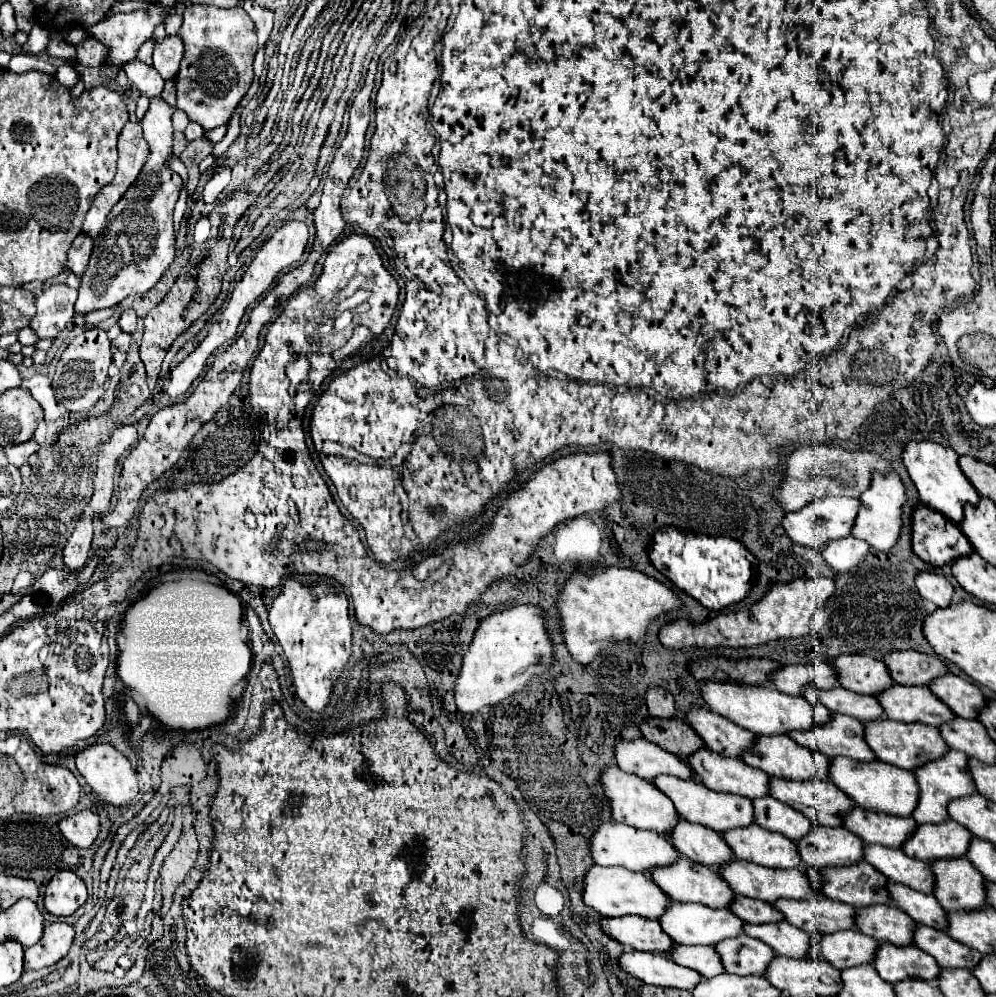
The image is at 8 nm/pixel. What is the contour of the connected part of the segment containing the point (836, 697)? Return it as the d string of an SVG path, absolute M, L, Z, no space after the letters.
M808 689L804 693L804 697L810 703L822 703L826 705L832 713L842 713L842 715L850 715L860 719L862 723L866 721L876 721L884 717L884 709L878 703L876 697L872 695L858 695L852 693L848 689L832 689L832 691L824 691L824 689Z

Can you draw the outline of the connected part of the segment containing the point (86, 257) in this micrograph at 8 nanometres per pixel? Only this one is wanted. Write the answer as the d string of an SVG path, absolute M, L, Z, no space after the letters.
M80 233L70 251L68 251L68 261L66 261L66 267L76 273L76 275L82 275L84 269L88 267L88 261L90 261L90 253L92 253L92 237L88 237L86 233Z

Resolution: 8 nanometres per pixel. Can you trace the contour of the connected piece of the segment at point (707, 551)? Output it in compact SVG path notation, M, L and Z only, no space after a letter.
M660 529L654 535L650 559L654 567L664 573L678 589L686 591L712 611L720 611L746 599L752 593L752 569L758 567L758 559L736 539L678 533L678 529Z

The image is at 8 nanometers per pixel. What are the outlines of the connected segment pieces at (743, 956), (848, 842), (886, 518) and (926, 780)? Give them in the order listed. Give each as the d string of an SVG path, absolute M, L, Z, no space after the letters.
M738 935L730 941L718 943L718 953L726 965L726 973L736 975L758 975L762 977L776 957L774 949L764 941L758 941L748 935Z
M814 825L814 829L798 841L798 853L806 867L848 867L864 861L864 841L848 829Z
M894 471L888 475L874 473L870 489L866 489L866 493L862 493L860 503L862 505L860 505L860 511L858 511L854 529L852 529L852 537L866 541L876 551L890 551L900 539L902 509L908 503L908 495L906 495L906 489L904 489L900 477Z
M948 751L948 755L944 759L938 761L930 761L924 767L918 767L914 771L918 783L920 783L920 799L918 799L918 807L914 809L912 817L924 825L938 825L950 819L948 815L948 803L960 797L968 797L972 793L976 793L976 783L972 779L972 773L968 769L968 757L966 753L958 753L958 751Z

